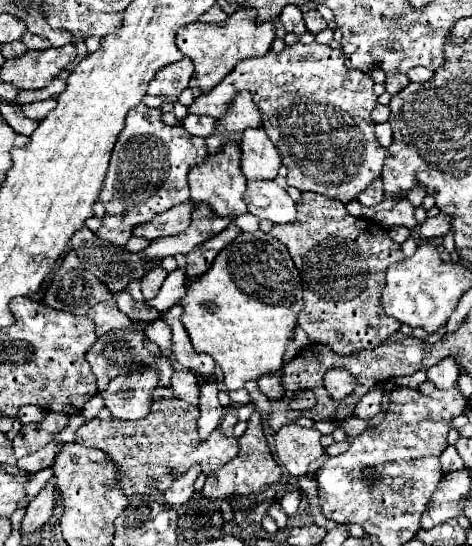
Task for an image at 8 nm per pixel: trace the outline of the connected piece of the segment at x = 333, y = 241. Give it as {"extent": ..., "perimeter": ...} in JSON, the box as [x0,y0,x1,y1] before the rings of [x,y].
{"extent":[272,192,404,354],"perimeter":[[[302,192],[300,202],[296,204],[298,216],[296,222],[274,224],[272,234],[288,248],[304,286],[304,304],[298,314],[298,326],[308,334],[310,342],[330,344],[336,354],[354,354],[356,350],[376,348],[390,334],[400,330],[400,322],[396,318],[386,316],[380,306],[380,294],[386,282],[386,270],[392,262],[402,260],[404,254],[400,246],[388,236],[388,232],[374,224],[368,218],[354,218],[348,214],[342,202],[336,202],[328,196],[320,196],[314,192]]]}

